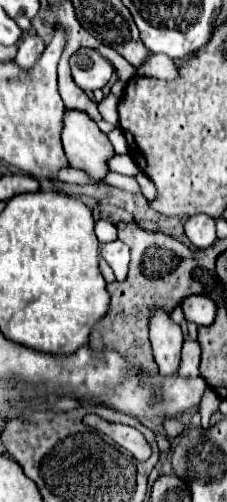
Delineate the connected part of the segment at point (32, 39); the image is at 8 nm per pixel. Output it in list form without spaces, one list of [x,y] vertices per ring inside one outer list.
[[[28,31],[22,41],[18,43],[18,55],[16,55],[16,63],[22,67],[32,67],[38,61],[38,55],[42,55],[44,51],[44,41],[38,33]]]

